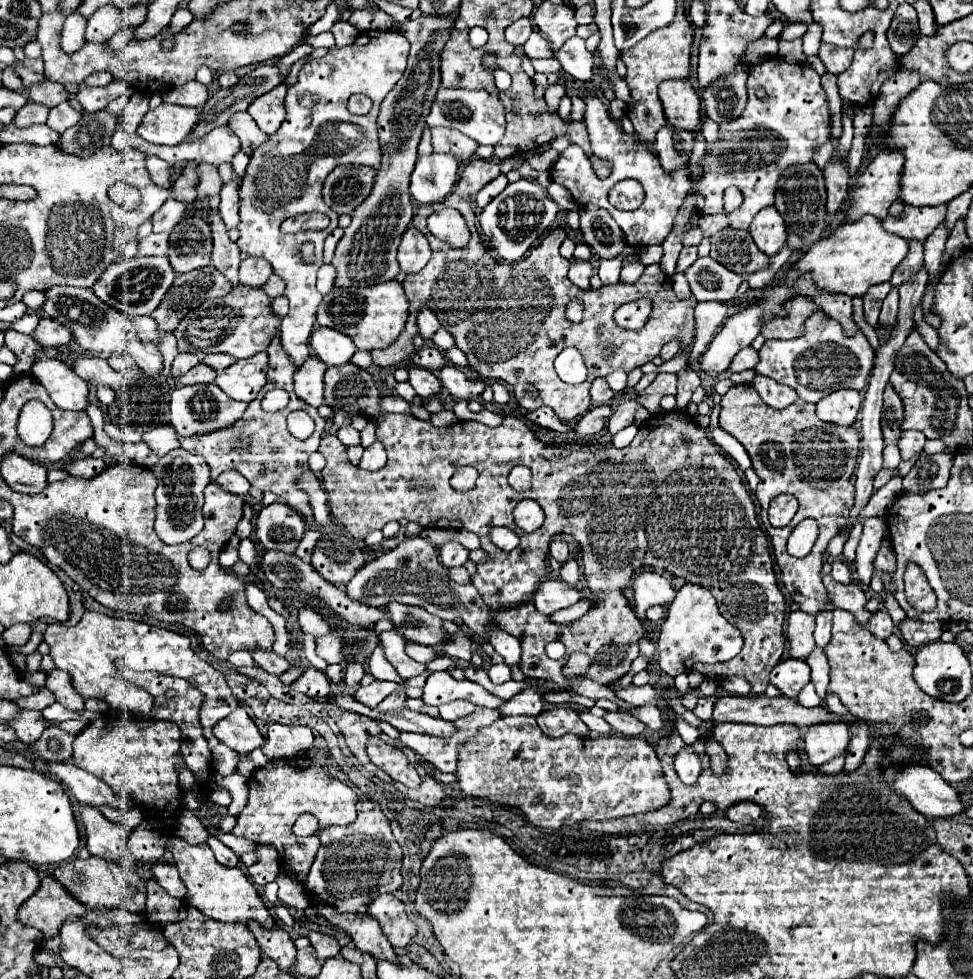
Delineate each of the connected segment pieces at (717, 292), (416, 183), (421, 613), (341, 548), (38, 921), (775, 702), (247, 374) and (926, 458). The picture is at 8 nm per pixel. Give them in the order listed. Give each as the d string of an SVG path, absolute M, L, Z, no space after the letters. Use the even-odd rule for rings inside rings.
M697 258L693 266L685 272L687 282L691 286L693 296L701 300L717 300L725 302L727 298L735 298L735 290L741 284L741 276L727 270L713 258Z
M449 154L421 156L411 174L411 196L419 204L441 202L457 182L459 164Z
M393 604L387 608L387 614L395 630L409 642L417 642L423 646L439 646L449 640L449 634L443 628L443 620L437 616L429 616L429 612L423 608Z
M325 532L325 536L319 540L311 558L311 566L335 586L347 584L363 564L365 556L359 540L329 532Z
M41 876L37 894L27 898L19 908L19 922L43 932L45 938L59 934L67 918L83 916L85 906L71 898L71 894L53 876Z
M721 696L715 702L713 708L713 722L745 722L745 724L759 724L759 726L775 726L775 724L793 724L797 728L809 728L813 724L825 724L825 722L845 722L843 716L837 716L829 712L823 706L805 708L797 700L785 698L785 696Z
M267 352L255 354L247 360L237 360L235 364L217 374L215 384L225 390L225 394L229 394L233 400L251 402L267 382L267 366Z
M921 454L911 472L903 478L903 490L911 494L925 494L929 490L943 488L949 480L949 468L953 454Z

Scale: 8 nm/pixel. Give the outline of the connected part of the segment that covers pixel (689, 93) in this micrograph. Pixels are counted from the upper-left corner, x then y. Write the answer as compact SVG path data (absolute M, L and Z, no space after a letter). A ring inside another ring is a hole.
M667 80L659 84L659 98L671 126L689 132L701 128L701 98L689 80Z

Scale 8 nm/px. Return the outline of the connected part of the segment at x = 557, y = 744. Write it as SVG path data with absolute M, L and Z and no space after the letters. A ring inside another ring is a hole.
M589 712L579 714L581 720L603 736L597 740L565 734L561 738L549 738L541 732L535 718L529 716L503 716L487 728L479 728L477 736L459 748L459 786L465 796L485 798L501 806L517 806L533 826L561 828L581 820L609 820L631 814L641 814L665 806L671 796L663 778L655 748L645 738L627 738L611 734L611 726Z

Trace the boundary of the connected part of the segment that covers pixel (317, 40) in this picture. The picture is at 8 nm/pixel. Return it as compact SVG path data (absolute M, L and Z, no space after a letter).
M321 32L317 36L311 36L311 38L305 38L307 44L311 44L313 48L333 48L335 46L335 38L331 32Z

